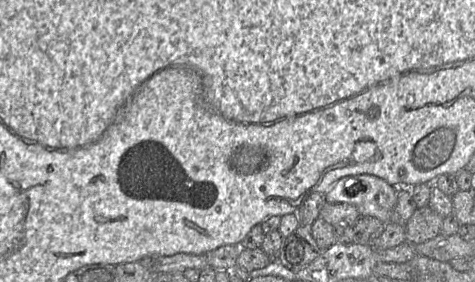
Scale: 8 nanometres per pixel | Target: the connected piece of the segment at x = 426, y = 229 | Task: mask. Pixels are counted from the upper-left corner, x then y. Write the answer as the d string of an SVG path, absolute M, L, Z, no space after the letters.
M430 207L417 208L406 222L406 241L413 245L424 243L440 234L443 217Z

